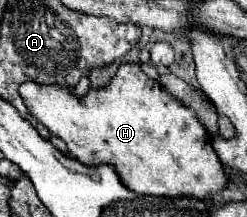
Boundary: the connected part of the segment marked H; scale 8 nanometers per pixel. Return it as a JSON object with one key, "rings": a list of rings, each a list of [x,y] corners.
{"rings":[[[122,64],[110,86],[102,90],[88,90],[88,94],[80,100],[72,94],[72,90],[58,90],[58,86],[34,86],[34,82],[24,82],[20,86],[20,94],[22,98],[26,98],[26,106],[30,106],[30,112],[52,134],[60,136],[66,142],[72,158],[86,166],[114,166],[122,184],[136,194],[168,198],[192,196],[208,200],[228,186],[228,174],[212,148],[206,128],[198,122],[198,116],[178,98],[162,90],[156,80],[148,78],[138,64]]]}

